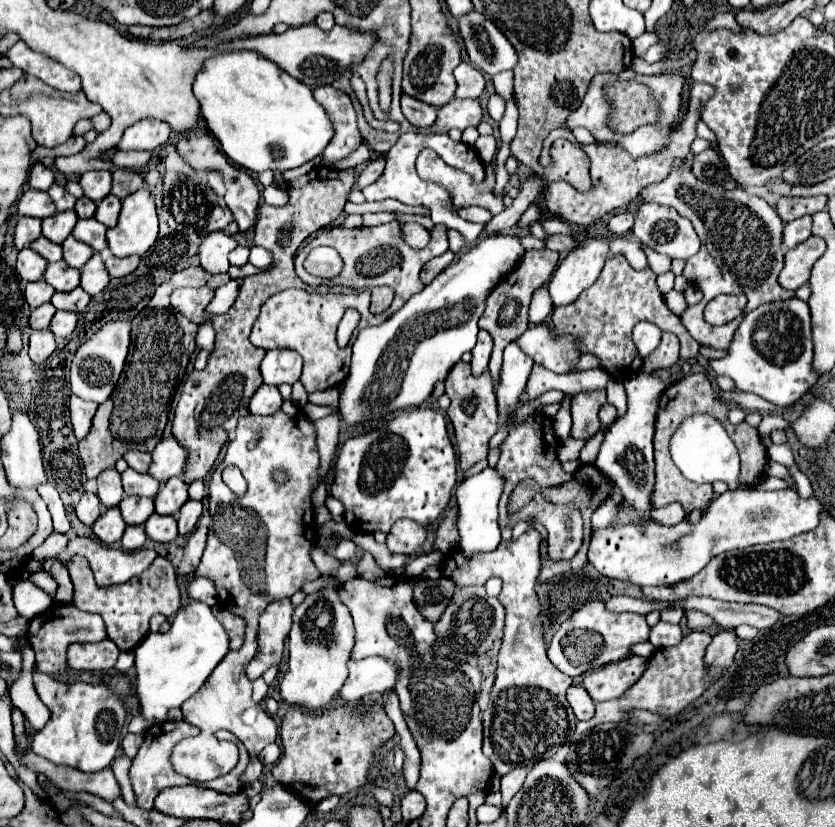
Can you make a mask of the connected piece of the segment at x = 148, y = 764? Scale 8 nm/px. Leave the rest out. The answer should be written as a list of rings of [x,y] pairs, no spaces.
[[[165,722],[159,726],[153,726],[147,734],[145,734],[145,742],[141,744],[137,756],[133,758],[131,770],[129,770],[129,778],[133,784],[133,792],[135,792],[135,800],[137,806],[141,810],[153,810],[153,800],[157,798],[157,792],[165,790],[165,788],[173,788],[173,786],[185,786],[193,784],[187,776],[181,776],[173,770],[171,762],[169,762],[169,754],[173,752],[173,748],[183,740],[183,738],[191,738],[197,736],[199,728],[191,726],[187,722]]]

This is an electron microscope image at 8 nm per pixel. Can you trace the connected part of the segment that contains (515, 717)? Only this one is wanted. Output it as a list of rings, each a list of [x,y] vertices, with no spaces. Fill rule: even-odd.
[[[527,530],[517,540],[501,542],[495,552],[481,552],[469,560],[461,552],[449,552],[443,560],[443,576],[457,586],[477,586],[497,576],[503,580],[499,600],[505,608],[505,636],[499,650],[497,678],[491,690],[491,702],[483,714],[483,752],[495,766],[497,774],[507,774],[523,762],[543,758],[547,750],[565,746],[575,734],[575,714],[565,700],[565,692],[571,686],[571,678],[553,668],[547,658],[543,642],[543,628],[537,624],[539,602],[535,594],[535,582],[539,576],[539,542],[537,530]]]

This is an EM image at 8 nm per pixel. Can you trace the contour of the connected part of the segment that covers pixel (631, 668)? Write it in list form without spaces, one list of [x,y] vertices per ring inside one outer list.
[[[627,656],[619,662],[607,664],[605,668],[597,668],[583,678],[583,688],[595,702],[619,698],[627,688],[631,688],[641,672],[647,668],[647,658]]]

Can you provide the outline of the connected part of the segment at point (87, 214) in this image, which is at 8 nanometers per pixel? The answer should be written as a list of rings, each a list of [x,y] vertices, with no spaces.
[[[79,198],[77,200],[77,204],[75,204],[75,212],[77,212],[77,216],[79,218],[93,218],[95,216],[95,202],[91,202],[89,198]]]

